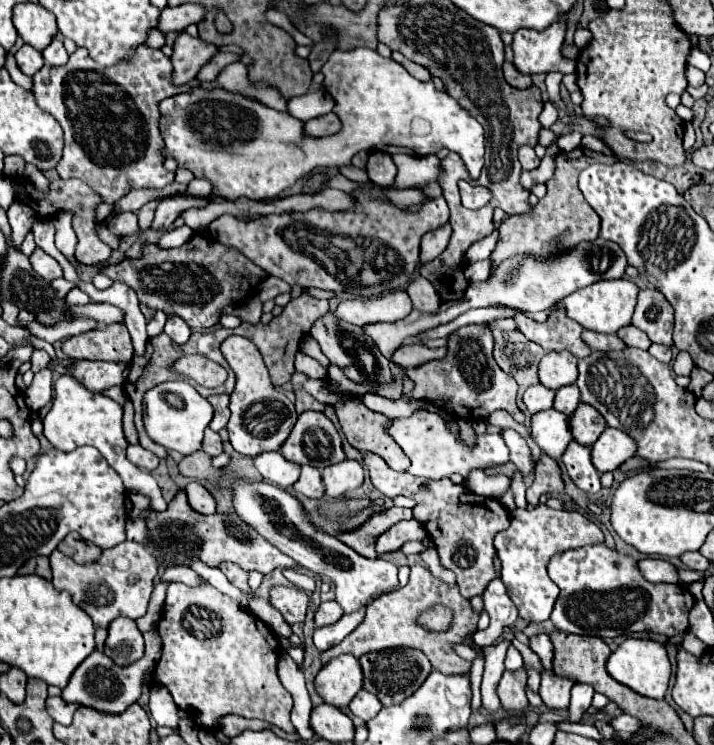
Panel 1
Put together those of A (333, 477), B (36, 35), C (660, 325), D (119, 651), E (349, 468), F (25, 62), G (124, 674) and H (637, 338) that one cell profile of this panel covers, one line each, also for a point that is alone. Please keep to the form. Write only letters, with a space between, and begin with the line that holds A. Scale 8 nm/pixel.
A E
B
C
D
F
G
H

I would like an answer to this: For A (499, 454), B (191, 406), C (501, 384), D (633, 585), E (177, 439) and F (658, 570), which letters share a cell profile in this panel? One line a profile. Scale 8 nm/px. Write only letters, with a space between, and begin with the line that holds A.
A
B E
C
D
F

